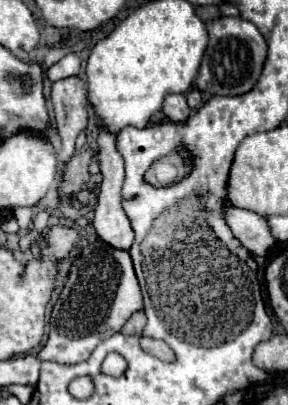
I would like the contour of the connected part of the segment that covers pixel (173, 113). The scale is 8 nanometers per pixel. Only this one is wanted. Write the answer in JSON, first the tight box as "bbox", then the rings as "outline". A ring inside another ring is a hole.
{"bbox":[162,94,190,122],"outline":[[[168,94],[164,98],[164,106],[162,112],[172,120],[172,122],[182,122],[190,116],[190,108],[186,104],[186,96],[184,94]]]}

